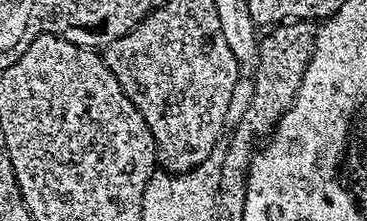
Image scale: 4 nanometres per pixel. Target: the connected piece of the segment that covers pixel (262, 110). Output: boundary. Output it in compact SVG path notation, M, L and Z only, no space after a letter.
M288 21L279 25L276 25L273 29L270 29L268 32L270 32L265 38L261 38L260 42L258 43L258 55L257 55L257 65L255 66L253 70L253 84L251 87L251 93L253 93L253 96L250 98L247 108L243 112L243 116L241 118L241 121L238 122L237 128L229 134L227 142L230 144L239 144L239 146L243 146L244 149L247 149L247 152L255 152L254 146L257 144L255 143L261 136L266 137L275 126L275 123L277 120L280 119L280 117L285 113L288 108L290 108L292 102L295 100L295 94L296 90L299 89L301 78L303 77L304 70L306 68L308 58L311 56L311 51L307 48L307 42L314 42L314 27L308 22L308 21Z

